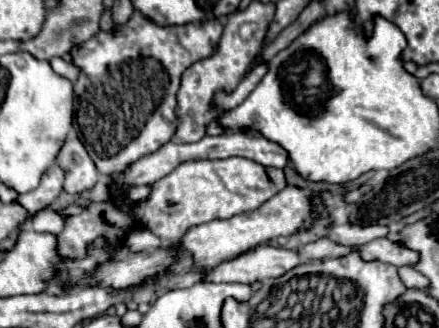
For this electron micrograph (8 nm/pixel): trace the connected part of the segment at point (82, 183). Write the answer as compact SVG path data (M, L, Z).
M77 136L63 144L57 164L65 170L65 192L69 194L81 194L99 180L99 172Z

